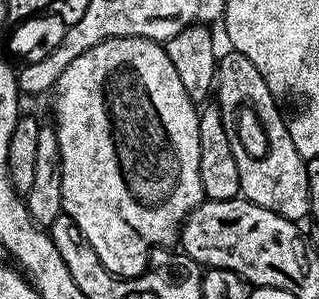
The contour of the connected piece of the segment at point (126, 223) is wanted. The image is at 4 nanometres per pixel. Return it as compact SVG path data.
M118 37L107 39L74 57L66 69L62 69L62 77L58 77L54 88L56 95L56 120L54 126L60 150L60 172L62 173L62 205L63 214L69 215L78 225L78 229L86 237L94 253L100 258L105 271L121 279L136 279L149 270L148 250L151 247L164 247L167 243L175 244L180 238L180 228L184 219L197 205L203 203L206 196L202 189L202 177L198 177L198 121L200 111L197 104L186 93L178 72L174 70L165 44L155 43L152 39L142 37Z

